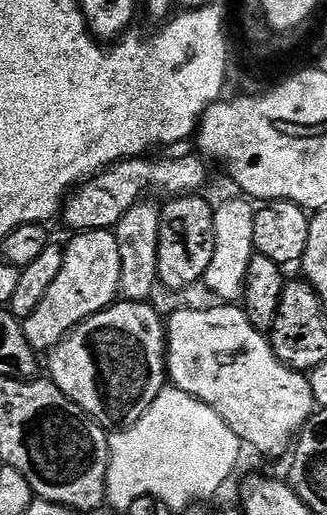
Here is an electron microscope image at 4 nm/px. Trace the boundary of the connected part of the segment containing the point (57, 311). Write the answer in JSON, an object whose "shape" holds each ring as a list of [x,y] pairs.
{"shape":[[[96,229],[91,232],[80,232],[70,237],[70,245],[64,248],[64,266],[60,269],[60,275],[52,281],[52,287],[44,293],[40,306],[28,314],[28,318],[22,321],[24,338],[28,338],[28,346],[32,346],[39,354],[48,354],[62,341],[76,326],[80,326],[88,318],[92,318],[97,312],[103,312],[111,304],[119,299],[120,293],[120,246],[116,246],[116,238],[111,229]]]}

